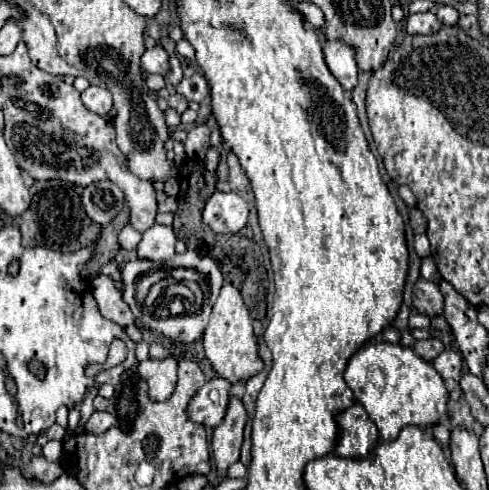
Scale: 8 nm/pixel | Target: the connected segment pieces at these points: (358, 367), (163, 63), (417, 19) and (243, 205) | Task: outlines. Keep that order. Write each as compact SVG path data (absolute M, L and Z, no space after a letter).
M370 342L348 360L344 382L354 392L354 400L364 406L370 420L378 426L380 438L386 442L394 440L400 430L410 424L424 428L446 416L448 392L444 382L434 366L418 358L412 348L390 342Z
M158 44L158 46L154 46L154 48L150 48L150 50L144 52L140 68L144 72L152 72L152 74L166 74L170 70L168 60L170 60L168 52Z
M422 12L422 14L410 14L406 20L406 30L408 34L432 34L440 28L438 18L432 12Z
M214 192L204 206L202 220L217 234L236 234L248 222L248 202L234 192Z

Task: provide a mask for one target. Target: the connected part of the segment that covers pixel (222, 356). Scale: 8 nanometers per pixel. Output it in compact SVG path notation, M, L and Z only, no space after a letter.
M230 282L224 284L220 290L220 296L212 308L212 316L210 316L210 322L208 322L202 338L204 338L206 358L210 360L210 364L218 372L218 376L226 378L232 384L236 384L238 380L248 380L250 376L260 372L264 366L258 356L258 346L254 340L254 332L252 332L250 312L244 304L240 290L236 286L232 286Z

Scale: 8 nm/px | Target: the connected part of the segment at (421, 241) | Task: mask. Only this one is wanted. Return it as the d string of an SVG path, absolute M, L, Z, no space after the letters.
M416 234L416 236L414 236L414 250L416 250L416 254L418 254L420 258L430 256L430 244L428 244L426 234Z

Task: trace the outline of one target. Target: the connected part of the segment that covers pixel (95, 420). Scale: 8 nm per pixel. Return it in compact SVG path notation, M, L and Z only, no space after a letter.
M94 412L86 424L88 434L104 434L108 428L112 428L116 422L116 416L110 412Z

